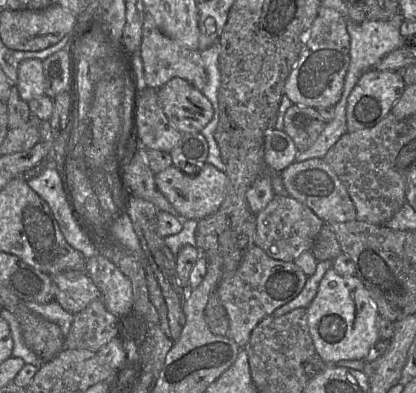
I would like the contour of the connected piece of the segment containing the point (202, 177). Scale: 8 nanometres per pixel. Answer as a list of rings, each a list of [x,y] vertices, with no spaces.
[[[205,162],[200,167],[195,167],[192,172],[183,172],[182,169],[169,166],[155,174],[155,183],[159,192],[172,204],[184,220],[201,220],[214,214],[227,194],[228,177],[225,172]]]

